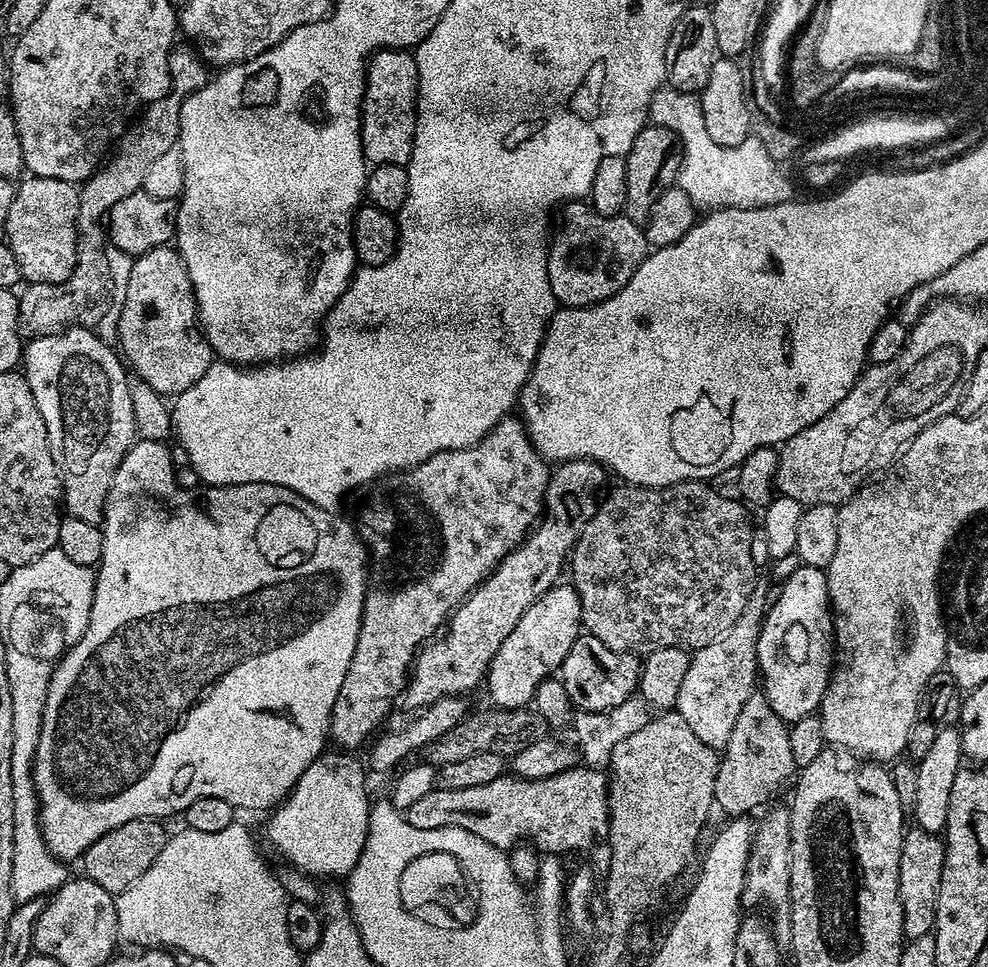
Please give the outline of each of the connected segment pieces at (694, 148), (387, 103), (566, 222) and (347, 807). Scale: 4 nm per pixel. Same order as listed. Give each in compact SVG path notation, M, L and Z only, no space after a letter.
M661 87L650 102L647 119L669 128L676 137L682 149L678 187L690 194L697 209L761 208L777 204L775 186L780 178L780 168L768 153L767 146L756 134L750 134L738 146L718 146L718 142L706 134L699 95Z
M381 48L373 52L368 71L364 73L364 104L360 107L360 145L369 165L407 165L412 153L412 135L416 129L416 98L419 93L418 66L411 51L402 48Z
M588 202L565 203L550 236L550 291L556 295L557 305L565 308L601 304L622 290L626 282L630 282L634 270L638 270L649 252L650 245L644 237L643 227L632 222L625 214L607 216L598 214L598 210Z
M325 750L298 778L294 790L271 809L268 840L291 867L313 878L347 877L362 854L368 833L368 788L364 785L365 765L344 750Z

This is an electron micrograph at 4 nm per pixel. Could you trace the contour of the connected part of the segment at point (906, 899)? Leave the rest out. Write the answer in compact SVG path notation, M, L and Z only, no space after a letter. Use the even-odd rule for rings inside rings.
M915 826L909 827L905 831L898 858L898 894L902 902L902 926L908 940L929 935L934 929L943 865L943 839L935 832L927 832Z

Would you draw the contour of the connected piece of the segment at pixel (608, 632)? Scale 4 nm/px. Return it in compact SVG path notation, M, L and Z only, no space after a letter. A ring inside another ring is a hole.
M687 480L665 488L643 488L641 484L627 482L619 486L621 488L614 489L612 493L609 491L597 503L596 512L580 531L576 545L572 547L570 553L570 568L572 564L570 583L580 599L580 623L583 631L587 635L598 638L598 642L602 642L610 650L619 652L647 654L659 648L695 650L706 646L714 637L722 634L726 626L731 626L741 616L742 610L746 610L746 602L750 594L756 589L758 569L754 566L754 558L750 558L750 538L754 524L753 521L748 521L749 509L739 499L731 500L730 497L723 496L718 489L711 488L713 486L711 483L703 480Z

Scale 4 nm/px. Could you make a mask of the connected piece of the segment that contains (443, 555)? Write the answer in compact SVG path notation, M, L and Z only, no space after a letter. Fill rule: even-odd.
M503 418L499 420L478 443L472 444L469 448L455 448L434 454L418 466L403 472L393 472L383 477L376 486L380 488L373 487L371 489L373 492L369 494L368 501L364 504L364 513L360 516L360 524L358 523L358 535L364 541L364 547L368 549L375 567L376 564L380 567L380 573L377 576L375 573L374 583L369 587L368 597L364 600L364 617L358 634L358 646L354 650L350 670L346 670L346 679L342 682L342 690L338 690L338 702L334 702L332 721L328 727L328 735L333 745L344 750L356 750L352 748L358 747L383 722L384 715L391 710L392 703L396 700L396 695L399 692L401 695L405 691L410 679L410 669L415 661L418 649L433 635L431 632L439 626L440 620L442 624L451 617L456 607L496 569L497 564L503 560L504 556L514 551L523 542L525 535L533 531L538 517L543 513L544 496L548 492L550 479L550 464L532 445L532 439L528 437L523 419L512 419Z

